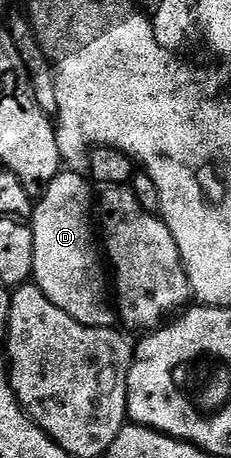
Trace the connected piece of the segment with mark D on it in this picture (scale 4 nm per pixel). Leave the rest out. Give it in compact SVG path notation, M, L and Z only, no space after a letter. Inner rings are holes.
M65 169L42 191L35 203L30 219L34 236L32 278L34 285L54 304L58 304L62 312L74 316L78 324L112 328L117 325L118 314L110 301L110 278L94 229L94 186L82 175Z

